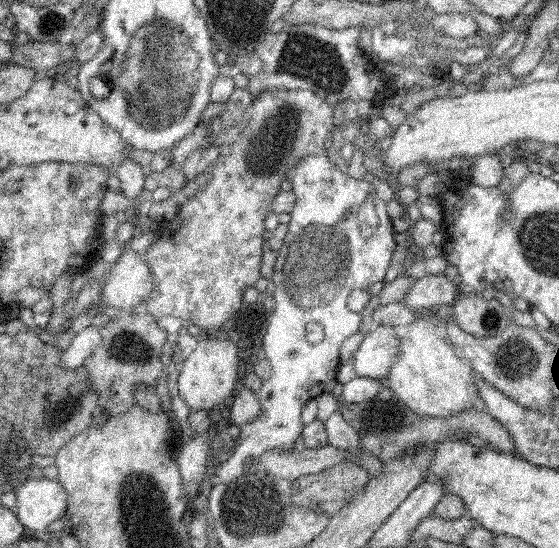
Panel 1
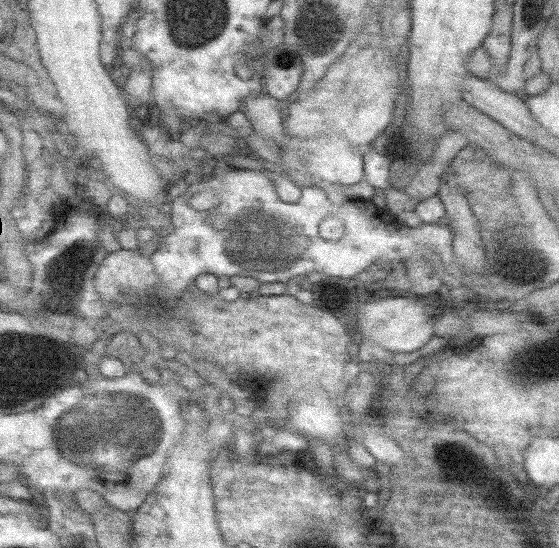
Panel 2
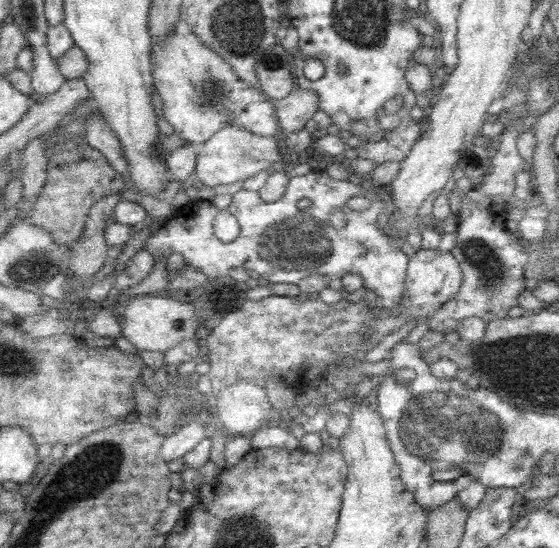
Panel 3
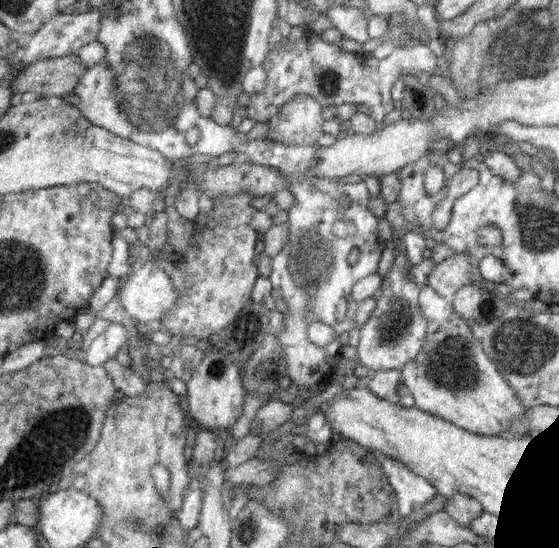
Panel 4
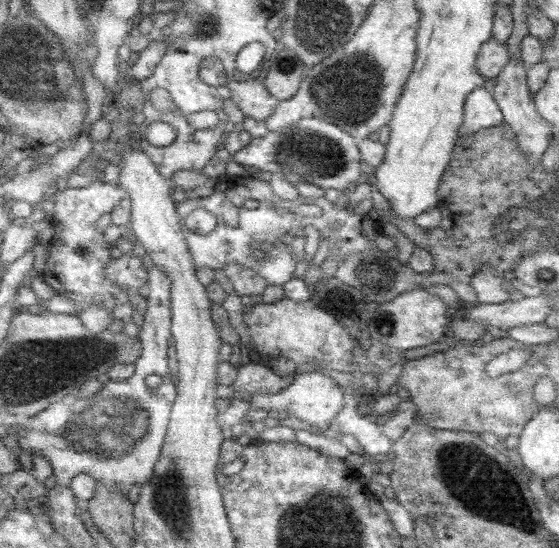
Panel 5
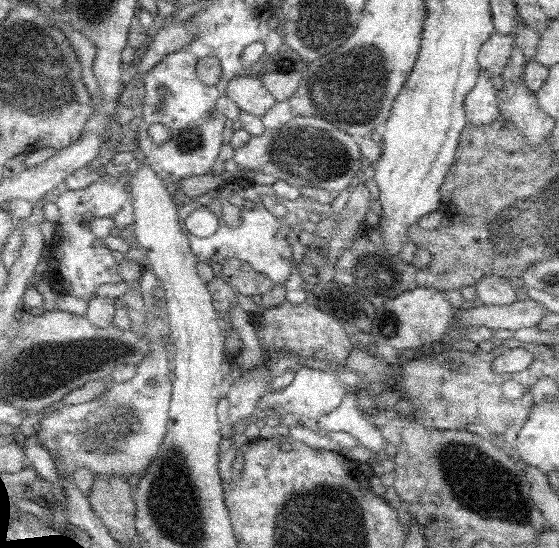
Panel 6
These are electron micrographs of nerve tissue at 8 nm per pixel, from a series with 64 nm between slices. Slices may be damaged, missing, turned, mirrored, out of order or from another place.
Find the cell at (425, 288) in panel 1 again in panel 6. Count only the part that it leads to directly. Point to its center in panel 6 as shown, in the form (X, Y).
(250, 94)

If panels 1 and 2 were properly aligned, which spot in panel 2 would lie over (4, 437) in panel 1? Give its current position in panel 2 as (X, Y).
(493, 513)

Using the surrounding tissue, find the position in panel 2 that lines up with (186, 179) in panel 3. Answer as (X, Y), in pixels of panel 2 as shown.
(372, 179)

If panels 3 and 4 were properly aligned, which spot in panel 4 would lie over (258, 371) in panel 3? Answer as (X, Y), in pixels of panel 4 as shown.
(181, 282)

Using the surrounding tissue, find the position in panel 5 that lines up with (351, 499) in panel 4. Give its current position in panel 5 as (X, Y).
(493, 174)

